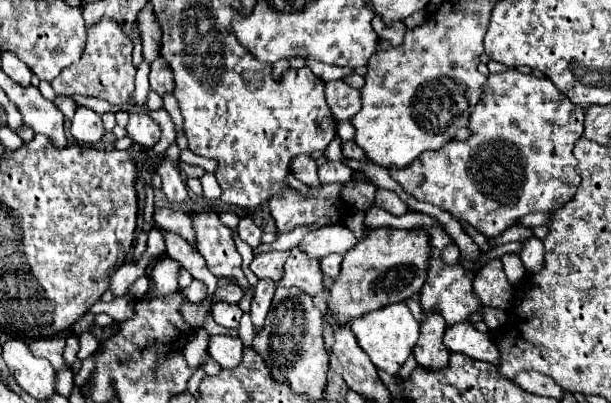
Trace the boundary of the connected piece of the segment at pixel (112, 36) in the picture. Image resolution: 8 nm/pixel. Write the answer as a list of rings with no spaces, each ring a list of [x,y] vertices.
[[[101,19],[93,29],[87,31],[87,47],[79,63],[69,65],[63,69],[51,85],[56,93],[61,95],[89,95],[89,97],[99,97],[105,99],[113,105],[127,107],[129,97],[133,93],[133,83],[135,83],[135,69],[131,65],[131,51],[133,43],[127,39],[127,35],[117,27],[115,21],[111,19]]]

